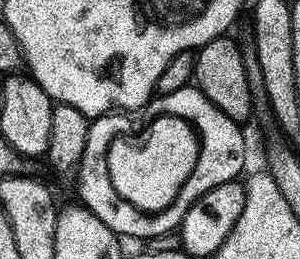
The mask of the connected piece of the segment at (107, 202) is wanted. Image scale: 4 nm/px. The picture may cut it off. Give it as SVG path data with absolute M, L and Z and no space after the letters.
M193 85L180 88L180 92L172 92L155 96L146 103L148 112L152 112L156 116L156 120L177 120L187 122L192 129L198 133L198 159L194 162L194 167L190 170L190 175L183 180L182 183L177 183L176 200L171 200L162 216L156 218L146 218L142 216L142 208L138 204L134 204L130 198L126 198L118 186L114 186L114 176L112 176L112 168L110 168L110 154L115 150L116 143L120 140L120 132L116 126L116 112L103 114L101 118L96 118L91 121L88 128L88 144L84 144L84 156L78 161L76 167L76 175L78 174L78 194L81 205L87 206L94 215L100 220L104 220L104 224L108 224L108 228L113 230L119 236L127 234L130 238L158 238L165 232L169 226L174 228L181 227L184 216L186 215L187 206L191 206L198 198L202 198L212 188L216 188L225 182L233 182L239 177L238 173L242 170L242 165L246 162L246 142L242 139L243 127L237 122L233 122L228 116L224 116L224 112L220 112L220 108L216 108L216 104L212 104L212 100L208 100L202 91L195 88Z

